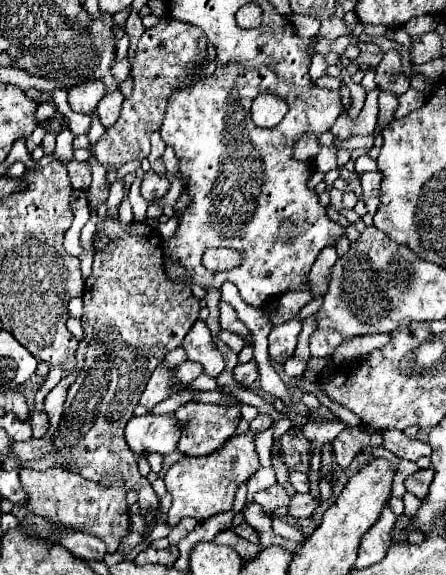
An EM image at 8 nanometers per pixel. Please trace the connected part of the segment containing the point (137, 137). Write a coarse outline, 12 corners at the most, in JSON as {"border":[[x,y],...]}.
{"border":[[174,18],[146,28],[134,92],[92,148],[100,164],[150,154],[168,96],[190,86],[202,30]]}

